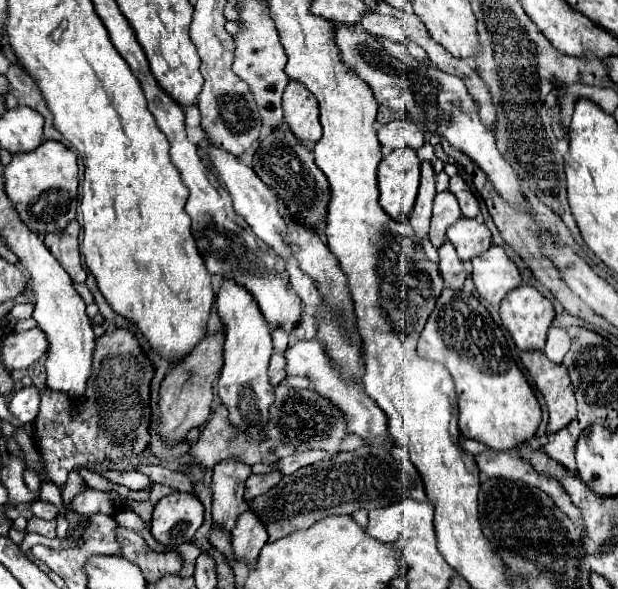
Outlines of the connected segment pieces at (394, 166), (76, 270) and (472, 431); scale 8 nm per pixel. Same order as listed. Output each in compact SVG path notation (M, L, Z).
M400 147L386 155L378 165L380 207L396 221L410 215L420 181L420 159L414 149Z
M70 221L64 231L46 233L44 235L44 245L56 257L56 261L66 269L66 273L72 277L74 283L84 283L86 269L80 261L78 229L80 229L78 221Z
M442 291L420 335L418 355L442 363L450 371L460 409L458 427L464 437L476 439L494 451L514 451L532 441L542 421L540 403L512 359L502 329L474 293Z

